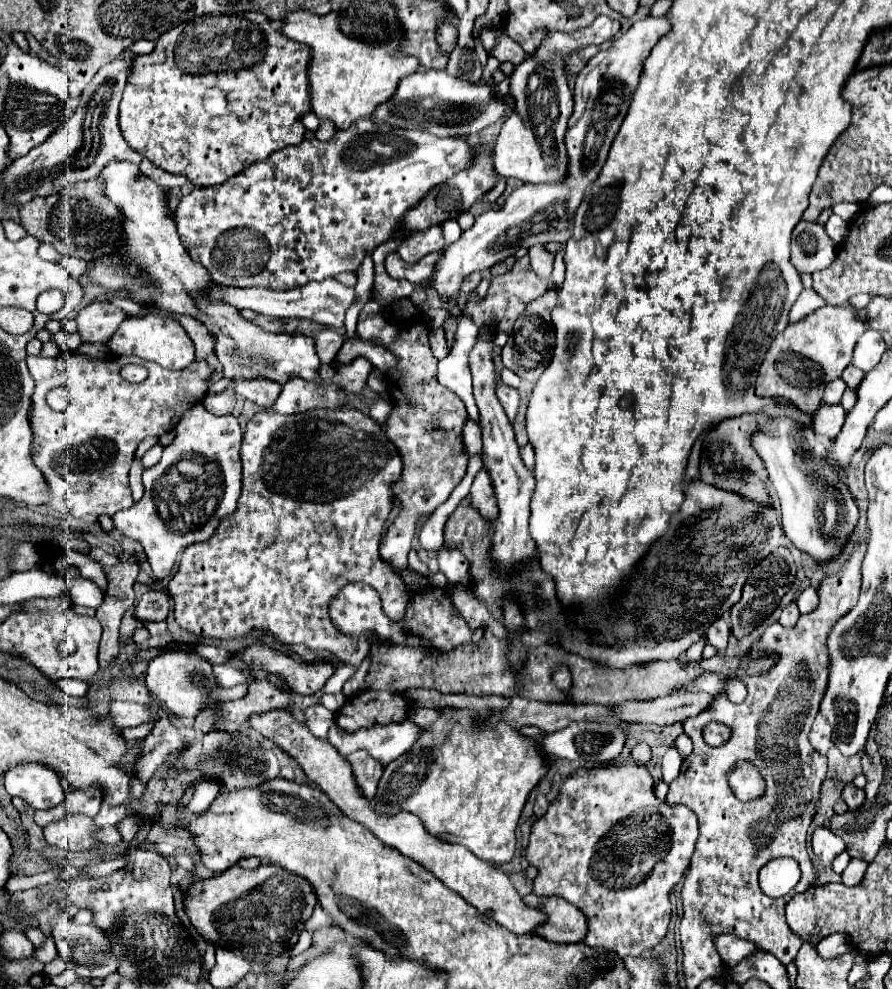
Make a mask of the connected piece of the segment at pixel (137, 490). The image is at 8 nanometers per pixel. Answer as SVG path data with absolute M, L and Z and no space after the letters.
M134 460L132 462L132 468L130 468L130 490L132 490L132 498L138 502L140 498L142 498L142 492L144 492L144 488L142 488L142 462L140 460Z

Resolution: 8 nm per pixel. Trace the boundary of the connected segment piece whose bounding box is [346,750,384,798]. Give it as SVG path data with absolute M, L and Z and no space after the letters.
M356 750L346 760L352 764L356 782L364 790L366 798L372 798L376 794L376 786L378 786L384 766L380 762L376 762L376 758L372 758L366 750Z

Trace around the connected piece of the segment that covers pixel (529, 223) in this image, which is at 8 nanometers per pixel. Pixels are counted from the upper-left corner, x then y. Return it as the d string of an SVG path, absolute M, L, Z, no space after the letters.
M644 18L618 40L608 50L600 50L586 68L578 74L576 86L574 86L574 112L568 120L566 128L566 154L568 154L568 178L564 182L556 184L522 184L518 186L504 202L500 210L486 210L482 212L474 226L462 232L460 240L446 246L442 260L436 266L434 282L432 286L438 290L440 298L448 296L444 306L450 304L450 298L460 292L460 284L464 276L470 272L484 272L490 270L496 262L506 260L508 256L514 256L518 248L530 248L534 244L548 244L548 242L560 242L566 244L572 236L572 222L574 212L582 202L584 190L592 186L592 182L598 178L610 144L614 136L618 134L618 128L626 116L626 110L630 106L632 94L638 84L640 68L644 58L650 54L654 44L660 40L662 34L670 30L668 20L662 18Z

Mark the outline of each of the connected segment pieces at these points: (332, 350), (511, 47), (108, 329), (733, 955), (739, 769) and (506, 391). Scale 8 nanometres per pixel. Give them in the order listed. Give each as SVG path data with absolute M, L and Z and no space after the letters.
M326 326L314 334L314 340L318 346L318 350L316 350L318 358L322 364L332 364L336 352L340 350L340 346L344 342L338 332L334 332L332 328L326 328Z
M502 34L502 38L498 36L498 44L490 50L490 54L492 54L494 58L498 58L500 62L512 62L514 66L520 64L520 62L526 58L524 50L520 50L520 44L518 44L518 42L512 42L506 34Z
M90 302L78 312L76 322L84 342L104 344L126 318L128 314L112 302Z
M724 934L724 936L718 936L720 940L716 942L718 946L718 954L722 956L724 964L728 966L738 966L742 960L746 960L748 956L756 954L758 952L758 946L754 942L744 942L732 934Z
M742 762L730 772L730 786L740 800L748 800L748 798L752 800L762 794L764 780L754 766L750 766L748 762Z
M498 384L498 386L496 386L496 396L498 396L498 400L500 400L506 416L508 416L510 420L514 420L514 416L516 416L516 412L518 412L518 404L520 404L518 390L516 390L516 388L510 388L510 386L506 386L506 384Z

